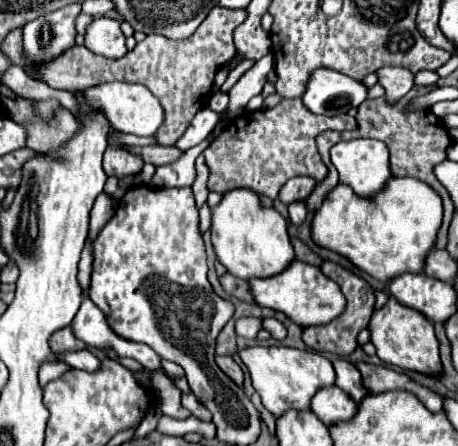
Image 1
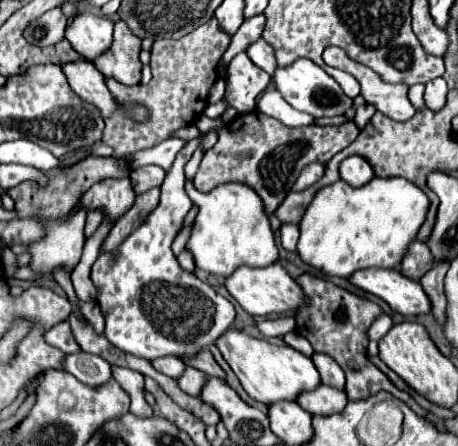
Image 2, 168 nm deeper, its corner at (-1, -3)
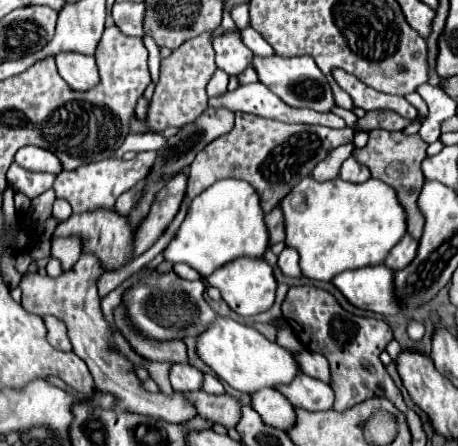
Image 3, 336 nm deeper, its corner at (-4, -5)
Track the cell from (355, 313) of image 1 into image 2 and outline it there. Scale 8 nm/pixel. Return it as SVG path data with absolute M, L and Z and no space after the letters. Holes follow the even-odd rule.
M303 273L295 279L299 283L299 287L303 289L305 295L305 305L301 305L295 313L297 319L297 333L301 337L305 337L315 351L319 353L327 353L331 355L339 367L345 371L345 393L349 401L359 401L365 399L369 395L375 395L377 391L389 391L393 397L405 401L419 417L425 417L425 409L421 409L413 397L409 393L399 391L385 373L381 373L369 359L367 359L367 331L371 327L371 323L383 313L379 305L375 305L373 301L367 301L363 297L357 297L337 285L333 285L331 281L313 277L309 273Z

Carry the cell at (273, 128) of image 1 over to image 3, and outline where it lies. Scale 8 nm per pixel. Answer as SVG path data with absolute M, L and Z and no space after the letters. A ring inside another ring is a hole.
M236 113L234 129L208 143L188 167L186 197L194 199L218 179L234 177L248 181L260 195L264 213L270 213L276 205L280 205L280 199L284 199L284 195L288 195L288 191L300 183L300 179L312 173L312 167L316 167L316 163L320 163L328 151L344 143L352 143L352 139L354 131L350 127L330 129L320 125L288 125L258 115Z

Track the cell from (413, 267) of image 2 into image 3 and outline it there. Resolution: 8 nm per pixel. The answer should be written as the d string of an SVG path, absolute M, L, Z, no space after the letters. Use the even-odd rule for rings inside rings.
M408 233L400 239L400 243L394 245L394 249L390 251L390 255L386 257L384 265L390 267L392 271L400 271L404 267L408 267L408 263L412 263L412 259L416 257L418 251L418 241L414 241Z

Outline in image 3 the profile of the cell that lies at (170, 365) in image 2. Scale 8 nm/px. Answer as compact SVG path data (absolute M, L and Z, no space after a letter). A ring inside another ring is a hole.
M172 363L170 365L170 383L174 391L198 391L202 385L202 371L192 365Z

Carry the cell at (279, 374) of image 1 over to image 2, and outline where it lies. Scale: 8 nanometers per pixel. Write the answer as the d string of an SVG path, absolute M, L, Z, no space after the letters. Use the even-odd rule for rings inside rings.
M235 327L227 329L215 341L215 345L221 351L223 359L229 363L229 367L233 369L233 373L237 375L247 395L265 405L271 405L273 401L295 401L303 391L315 389L321 383L311 357L303 355L301 351L289 345L273 345L267 343L265 339L249 337L247 333Z

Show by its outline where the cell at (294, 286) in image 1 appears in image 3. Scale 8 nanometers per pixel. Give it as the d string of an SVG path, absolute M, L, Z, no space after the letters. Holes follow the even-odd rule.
M240 257L224 267L220 267L218 271L214 271L208 277L208 283L212 287L218 287L222 293L222 299L230 305L232 311L236 311L238 315L250 317L250 315L258 315L268 311L274 301L276 301L276 279L274 279L274 271L272 267L264 261L264 259L248 259L248 257Z

